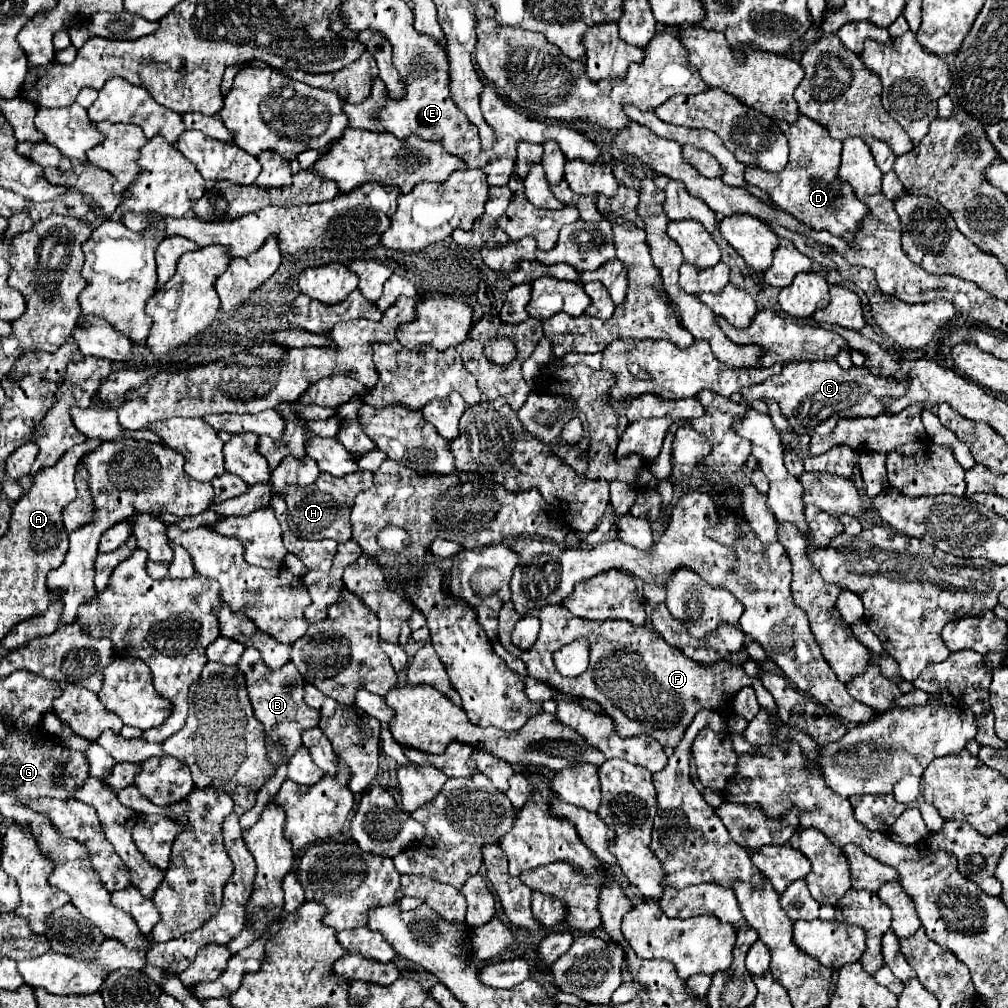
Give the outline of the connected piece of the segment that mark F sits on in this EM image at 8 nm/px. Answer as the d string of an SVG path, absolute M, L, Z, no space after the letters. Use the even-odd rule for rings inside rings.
M507 602L501 608L501 612L499 612L499 642L503 644L503 648L507 652L511 652L515 658L521 658L525 662L525 666L527 666L529 676L533 676L535 680L541 680L541 682L549 684L553 690L557 690L557 692L561 692L565 696L571 696L573 700L579 700L583 696L587 700L593 700L593 702L601 704L601 708L613 718L615 730L617 730L617 734L621 738L647 734L647 736L653 736L661 746L673 746L675 748L699 710L703 710L703 708L713 710L713 712L717 710L727 720L729 718L727 716L727 706L731 704L733 696L741 688L751 686L751 680L743 672L741 664L735 664L731 660L723 660L723 662L705 666L701 662L689 660L681 650L669 646L665 640L661 640L661 636L657 636L657 632L653 632L647 626L635 626L629 620L615 620L615 618L609 618L609 620L577 618L577 616L569 614L567 608L563 608L561 604L559 606L557 604L543 606L543 608L537 608L537 610L531 610L531 612L533 612L533 616L537 616L541 620L541 630L539 630L537 642L531 648L523 650L523 648L519 648L519 646L515 646L511 642L511 632L515 628L515 622L519 620L519 616L515 614L513 604ZM577 638L587 638L587 642L589 642L589 656L591 656L589 668L587 668L587 672L583 672L577 678L563 678L555 670L551 654L553 654L553 650L559 650L561 646L565 646L565 644L569 644L569 642L573 642Z

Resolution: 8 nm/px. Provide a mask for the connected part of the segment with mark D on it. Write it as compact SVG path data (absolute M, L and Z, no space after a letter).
M799 114L797 122L777 122L779 130L789 142L789 162L781 172L765 172L759 166L745 166L745 182L749 186L761 188L775 206L789 212L797 220L805 222L813 230L827 230L845 240L853 240L853 232L861 216L865 216L865 206L853 196L849 184L837 180L837 170L841 164L841 140L829 136L823 124Z

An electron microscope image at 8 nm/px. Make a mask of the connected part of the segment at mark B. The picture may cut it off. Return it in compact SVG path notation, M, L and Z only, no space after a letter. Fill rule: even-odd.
M245 648L243 660L239 660L237 668L245 676L249 700L253 704L255 718L261 720L261 724L263 724L267 744L279 748L281 756L285 760L289 760L297 752L297 748L301 748L301 734L305 730L317 726L317 712L313 712L313 708L309 708L307 704L303 704L303 692L301 692L303 676L299 674L297 666L293 662L285 664L285 668L281 668L277 672L269 672L269 668L265 668L265 664L261 664L261 656L257 656L257 652L253 652L253 648Z

